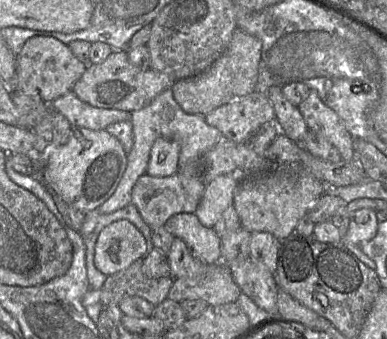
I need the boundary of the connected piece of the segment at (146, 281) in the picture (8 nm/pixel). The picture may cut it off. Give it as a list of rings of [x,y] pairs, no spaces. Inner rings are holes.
[[[143,258],[128,268],[107,276],[100,289],[100,303],[104,306],[118,305],[124,298],[139,296],[156,306],[163,302],[172,287],[172,276],[148,278],[142,271]]]

